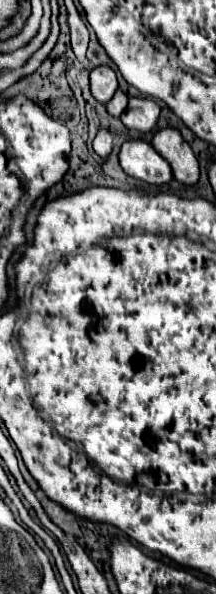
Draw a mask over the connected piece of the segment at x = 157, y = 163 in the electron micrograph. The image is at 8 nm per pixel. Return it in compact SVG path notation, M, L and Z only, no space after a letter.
M143 139L125 141L119 159L127 175L151 185L165 185L173 177L167 161L157 151L153 151L151 143Z

